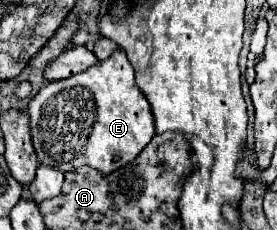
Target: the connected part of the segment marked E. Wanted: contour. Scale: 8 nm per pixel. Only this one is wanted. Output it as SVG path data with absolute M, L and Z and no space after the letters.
M119 48L107 60L91 66L89 70L75 74L65 80L49 82L39 90L39 94L29 102L29 120L31 120L31 140L41 166L51 166L59 172L71 172L79 166L91 166L103 174L111 174L117 168L123 168L149 144L155 136L153 116L145 102L143 92L135 84L133 66L127 60L125 52Z

